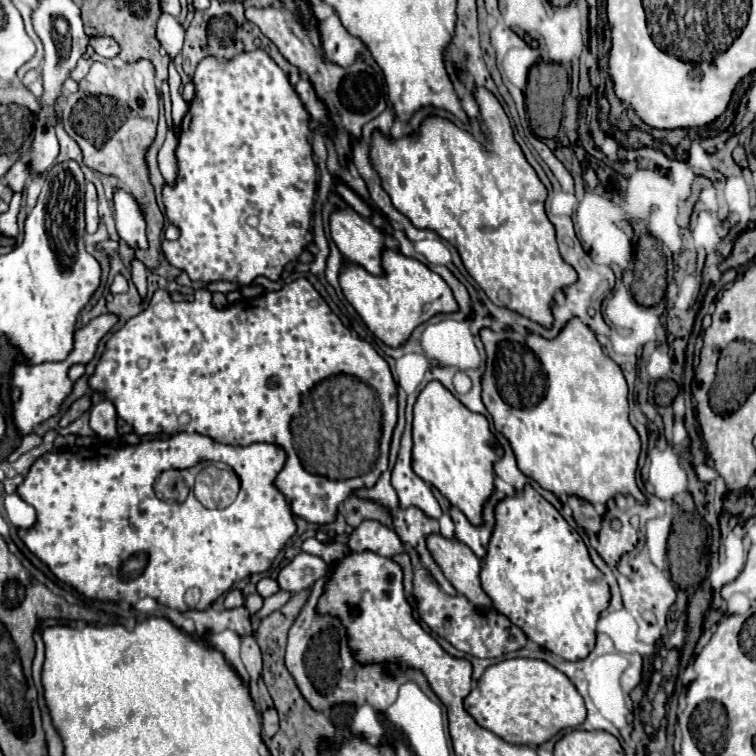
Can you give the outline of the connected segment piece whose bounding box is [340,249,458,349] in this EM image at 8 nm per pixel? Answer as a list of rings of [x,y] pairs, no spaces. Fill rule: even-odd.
[[[390,249],[382,255],[384,275],[376,277],[364,271],[358,265],[346,267],[340,271],[340,287],[346,299],[354,305],[358,315],[364,319],[368,329],[384,341],[388,347],[404,345],[412,331],[438,313],[454,313],[458,311],[458,303],[446,285],[446,281],[430,271],[424,263],[416,259],[408,259],[402,253],[394,253]]]

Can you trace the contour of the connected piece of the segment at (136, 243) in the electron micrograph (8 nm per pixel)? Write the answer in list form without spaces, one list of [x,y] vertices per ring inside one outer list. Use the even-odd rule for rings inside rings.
[[[124,189],[116,191],[114,213],[116,213],[116,231],[118,231],[120,239],[132,249],[148,247],[146,231],[144,231],[146,225],[142,219],[140,205],[128,191],[124,191]]]

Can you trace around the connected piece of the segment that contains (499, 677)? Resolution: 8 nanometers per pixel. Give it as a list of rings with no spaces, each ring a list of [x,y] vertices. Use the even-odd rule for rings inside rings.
[[[524,657],[490,665],[478,681],[478,689],[472,689],[472,693],[464,699],[464,707],[476,723],[504,741],[530,747],[538,747],[562,729],[578,727],[586,719],[584,701],[570,679],[546,661]]]

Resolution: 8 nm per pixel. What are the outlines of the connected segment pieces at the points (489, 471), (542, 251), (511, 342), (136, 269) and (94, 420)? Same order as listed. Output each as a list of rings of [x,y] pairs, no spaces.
[[[430,381],[414,405],[412,437],[414,473],[436,487],[472,525],[484,525],[484,503],[494,493],[494,463],[500,459],[486,417],[466,409],[440,381]]]
[[[484,87],[476,89],[476,101],[492,133],[488,143],[478,143],[470,133],[454,127],[454,123],[446,119],[430,117],[422,123],[416,137],[388,141],[376,133],[372,139],[370,159],[382,179],[384,191],[392,197],[394,207],[406,215],[414,227],[432,229],[448,243],[452,243],[458,249],[470,277],[484,289],[494,305],[516,311],[522,317],[542,325],[544,329],[552,329],[554,293],[576,283],[578,275],[568,263],[564,263],[558,253],[556,229],[544,211],[546,187],[516,143],[512,125],[502,105]]]
[[[572,319],[552,341],[540,335],[522,335],[512,329],[496,333],[482,329],[486,347],[486,373],[482,377],[482,401],[492,415],[494,427],[510,441],[520,471],[556,497],[578,495],[590,503],[606,505],[616,493],[630,495],[638,503],[648,503],[636,485],[636,465],[640,437],[628,421],[628,387],[620,367],[602,351],[596,335],[580,321]]]
[[[132,261],[130,263],[130,281],[136,285],[136,289],[140,291],[142,297],[146,297],[146,267],[140,261]]]
[[[100,401],[90,409],[90,427],[100,439],[118,439],[116,431],[116,409],[110,401]]]

